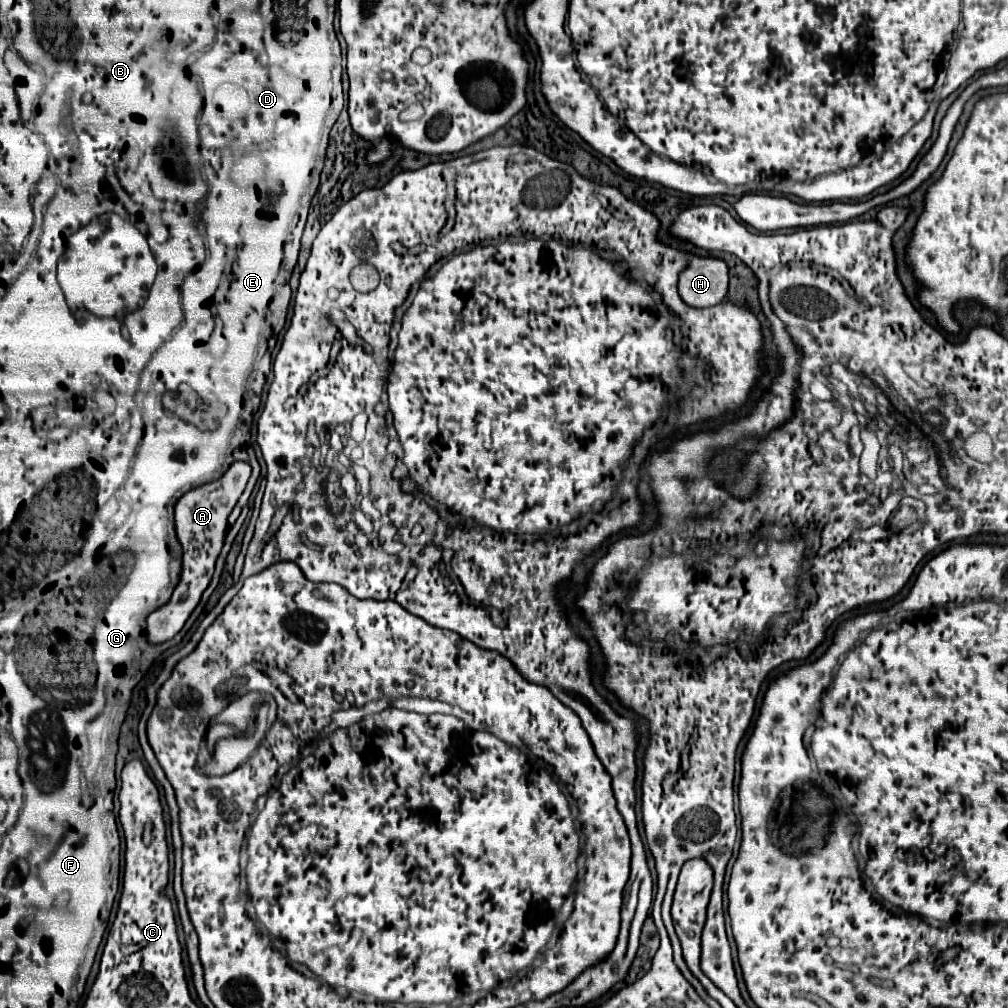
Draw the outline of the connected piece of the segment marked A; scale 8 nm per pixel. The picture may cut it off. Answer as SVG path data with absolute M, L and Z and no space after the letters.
M234 462L232 468L220 480L214 480L214 482L204 484L196 490L190 490L178 500L178 504L176 504L176 534L178 534L178 540L184 550L182 578L172 594L172 600L148 616L146 632L148 632L150 642L154 642L154 644L166 642L174 634L178 634L182 630L184 622L188 620L188 616L192 614L192 610L196 608L196 604L200 602L202 592L208 588L208 584L212 580L216 558L218 558L218 554L224 546L224 540L226 540L228 516L234 510L238 498L242 496L248 478L250 478L250 464Z

